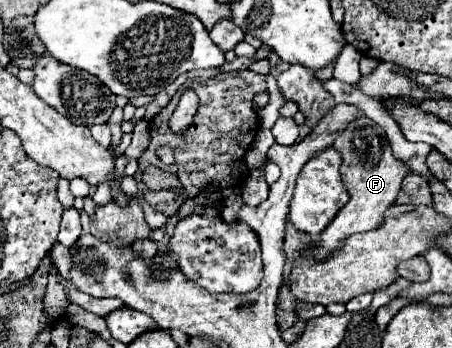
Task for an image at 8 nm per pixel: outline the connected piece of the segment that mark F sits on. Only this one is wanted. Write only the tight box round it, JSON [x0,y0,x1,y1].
[315,116,409,258]

